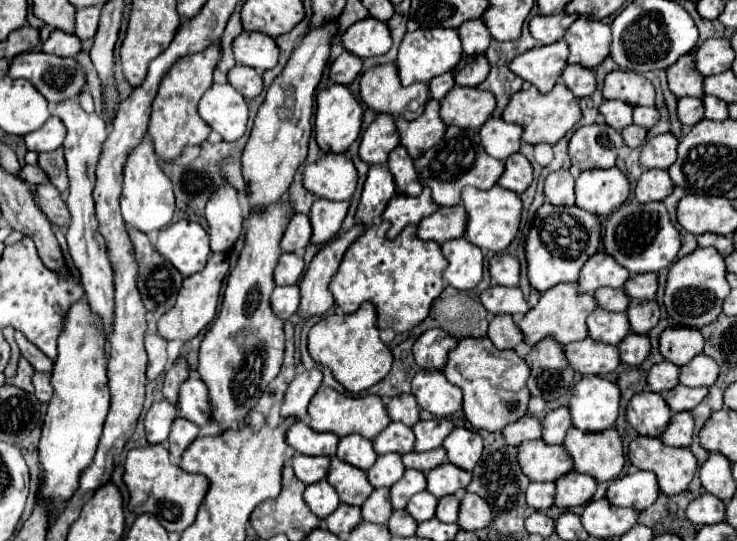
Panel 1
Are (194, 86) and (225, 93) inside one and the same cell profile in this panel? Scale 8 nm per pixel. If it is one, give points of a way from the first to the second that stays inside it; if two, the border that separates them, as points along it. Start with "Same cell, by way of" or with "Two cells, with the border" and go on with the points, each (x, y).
Two cells, with the border (213, 134), (212, 128), (205, 124), (205, 121), (199, 116), (196, 109), (203, 94), (214, 84)

